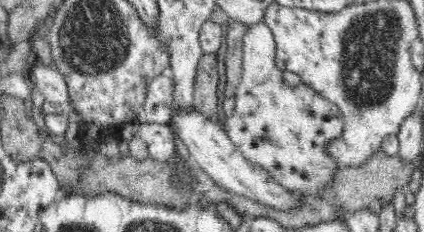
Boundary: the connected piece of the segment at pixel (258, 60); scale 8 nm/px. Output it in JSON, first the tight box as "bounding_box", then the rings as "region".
{"bounding_box":[223,22,343,196],"region":[[[266,22],[248,26],[243,38],[241,82],[234,91],[235,108],[233,114],[226,118],[223,128],[240,153],[266,170],[278,184],[301,195],[319,196],[339,169],[336,160],[326,150],[326,145],[342,135],[343,115],[335,103],[317,94],[310,86],[304,83],[297,87],[286,84],[282,78],[283,71],[276,66],[276,51],[274,35]]]}

